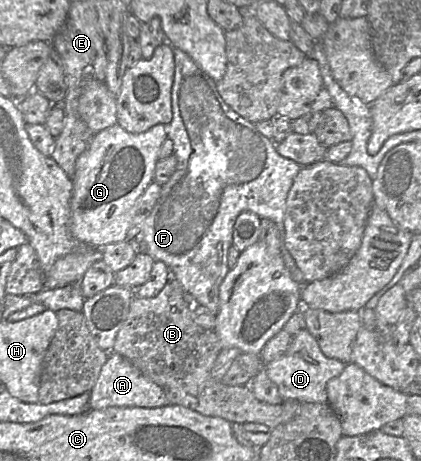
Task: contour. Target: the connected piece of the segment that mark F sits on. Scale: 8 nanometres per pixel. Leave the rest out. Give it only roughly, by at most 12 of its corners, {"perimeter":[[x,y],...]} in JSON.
{"perimeter":[[173,48],[177,165],[133,240],[217,312],[236,218],[302,167]]}

